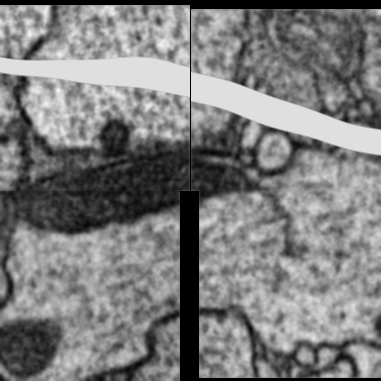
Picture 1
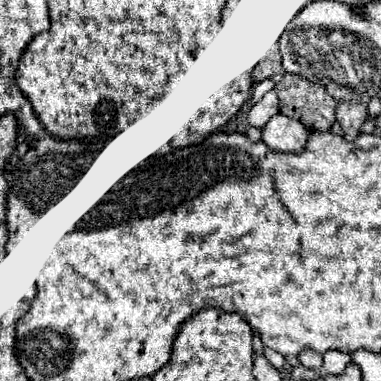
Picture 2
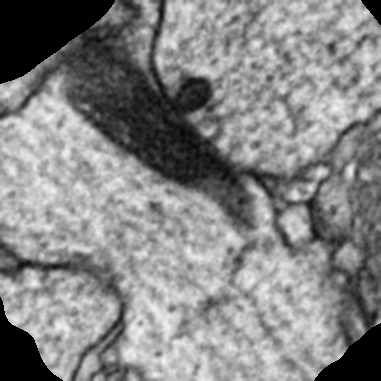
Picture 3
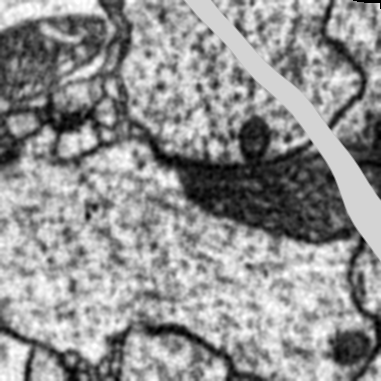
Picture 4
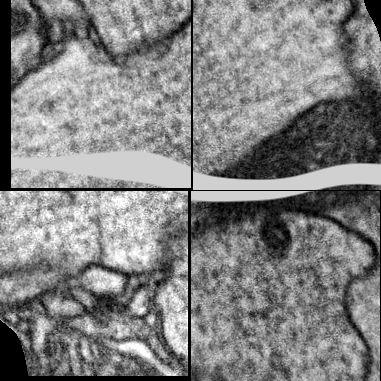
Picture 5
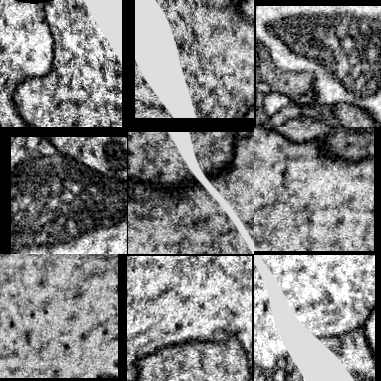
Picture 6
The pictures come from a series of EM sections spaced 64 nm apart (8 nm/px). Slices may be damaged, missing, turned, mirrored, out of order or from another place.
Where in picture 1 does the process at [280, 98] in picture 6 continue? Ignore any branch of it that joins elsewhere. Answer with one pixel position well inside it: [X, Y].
[252, 135]

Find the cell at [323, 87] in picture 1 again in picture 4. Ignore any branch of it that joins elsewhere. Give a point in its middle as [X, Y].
[19, 126]

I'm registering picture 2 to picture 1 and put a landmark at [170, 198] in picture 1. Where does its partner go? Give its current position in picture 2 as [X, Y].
[190, 194]

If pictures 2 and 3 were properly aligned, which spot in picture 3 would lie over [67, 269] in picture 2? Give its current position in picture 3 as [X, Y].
[53, 128]

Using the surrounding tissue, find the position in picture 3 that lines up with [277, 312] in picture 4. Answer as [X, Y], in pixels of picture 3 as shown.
[41, 188]

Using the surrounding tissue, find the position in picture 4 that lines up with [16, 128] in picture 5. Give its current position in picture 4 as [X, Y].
[19, 300]

